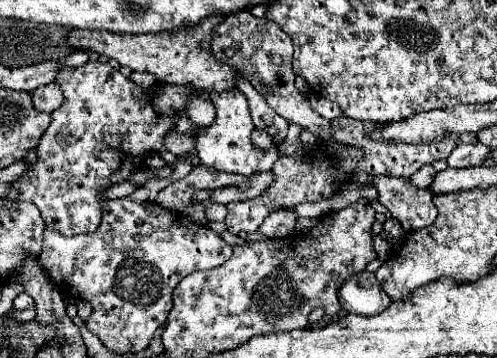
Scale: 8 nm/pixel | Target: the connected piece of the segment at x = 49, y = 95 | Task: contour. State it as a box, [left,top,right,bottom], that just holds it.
[31,83,63,113]

